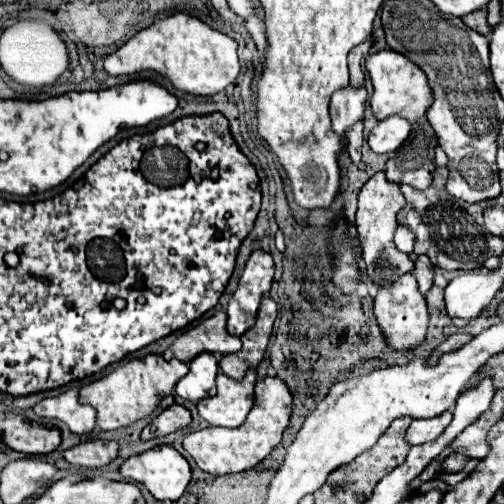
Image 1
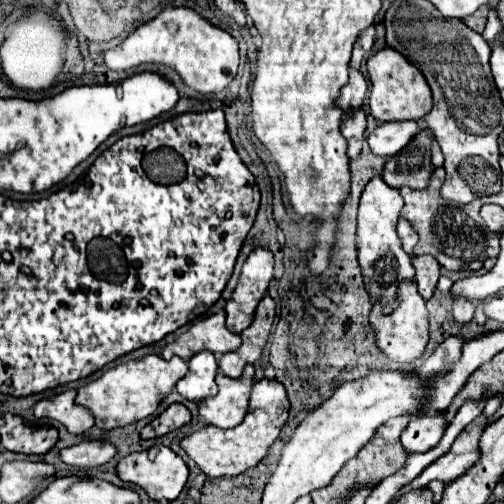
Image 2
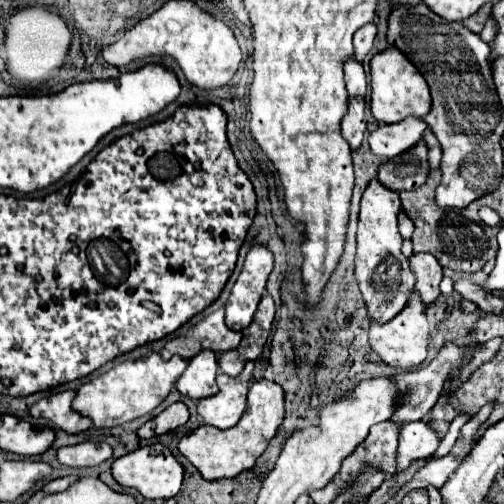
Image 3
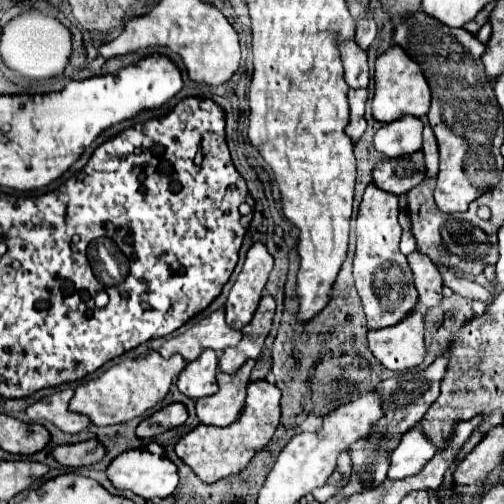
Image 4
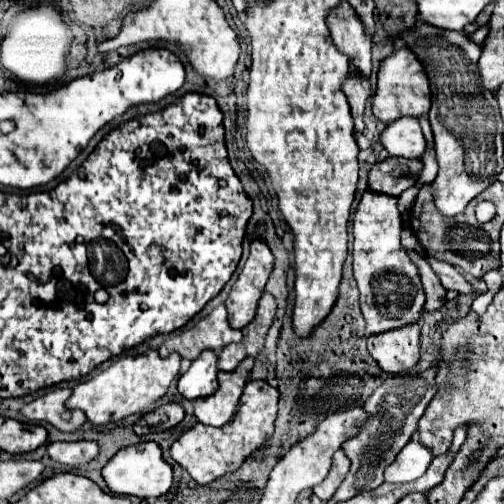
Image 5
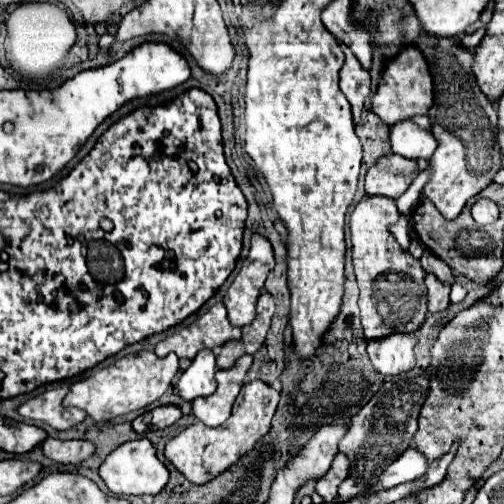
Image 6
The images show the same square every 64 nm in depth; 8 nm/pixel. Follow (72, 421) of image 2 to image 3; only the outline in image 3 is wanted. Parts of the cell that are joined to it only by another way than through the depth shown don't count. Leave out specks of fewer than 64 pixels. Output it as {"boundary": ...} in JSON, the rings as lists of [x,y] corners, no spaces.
{"boundary":[[[64,390],[64,392],[52,394],[48,398],[42,398],[30,408],[30,414],[34,418],[46,418],[46,420],[54,422],[68,434],[86,432],[92,426],[92,420],[88,420],[88,416],[80,416],[80,412],[72,410],[74,396],[76,396],[74,390]]]}

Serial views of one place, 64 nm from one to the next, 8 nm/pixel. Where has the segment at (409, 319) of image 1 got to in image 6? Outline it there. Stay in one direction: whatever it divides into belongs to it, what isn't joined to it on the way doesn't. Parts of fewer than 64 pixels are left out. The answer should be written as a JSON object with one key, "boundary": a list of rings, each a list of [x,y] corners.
{"boundary":[[[388,336],[368,342],[368,356],[374,368],[382,374],[400,374],[414,368],[416,336]]]}

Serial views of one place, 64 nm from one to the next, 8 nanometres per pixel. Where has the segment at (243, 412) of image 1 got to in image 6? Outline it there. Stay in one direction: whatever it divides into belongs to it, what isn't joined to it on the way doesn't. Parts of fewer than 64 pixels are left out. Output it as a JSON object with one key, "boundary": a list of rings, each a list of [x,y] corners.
{"boundary":[[[242,356],[230,370],[216,372],[216,382],[218,382],[216,392],[192,402],[194,414],[202,424],[222,426],[230,418],[234,400],[244,386],[244,376],[250,370],[250,366],[252,366],[252,356]]]}

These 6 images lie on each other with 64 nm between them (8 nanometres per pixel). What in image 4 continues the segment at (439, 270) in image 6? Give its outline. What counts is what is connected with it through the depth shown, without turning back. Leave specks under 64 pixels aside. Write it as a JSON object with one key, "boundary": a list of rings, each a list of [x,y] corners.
{"boundary":[[[440,268],[440,272],[442,272],[442,278],[444,278],[444,284],[450,286],[456,294],[460,294],[460,296],[464,296],[464,298],[470,298],[470,300],[480,300],[480,302],[484,302],[486,306],[492,304],[494,294],[490,294],[490,290],[482,288],[480,284],[476,284],[476,282],[472,282],[472,280],[468,280],[468,278],[456,276],[456,274],[454,274],[452,270],[448,270],[448,268]]]}

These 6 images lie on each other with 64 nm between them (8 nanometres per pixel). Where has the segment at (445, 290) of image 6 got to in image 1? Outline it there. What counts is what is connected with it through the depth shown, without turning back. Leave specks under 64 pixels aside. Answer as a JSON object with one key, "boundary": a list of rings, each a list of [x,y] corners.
{"boundary":[[[418,256],[418,258],[416,258],[414,276],[416,276],[418,284],[420,284],[420,292],[426,294],[428,288],[432,286],[432,280],[434,280],[434,266],[432,266],[432,262],[428,260],[428,256]]]}

